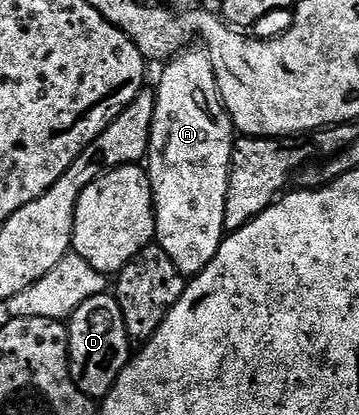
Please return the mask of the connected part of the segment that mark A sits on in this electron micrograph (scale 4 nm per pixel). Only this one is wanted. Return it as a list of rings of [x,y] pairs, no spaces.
[[[200,46],[192,47],[164,64],[165,72],[155,86],[147,156],[157,215],[155,243],[186,277],[207,269],[227,234],[227,185],[235,142],[235,128],[217,88],[209,54]]]

